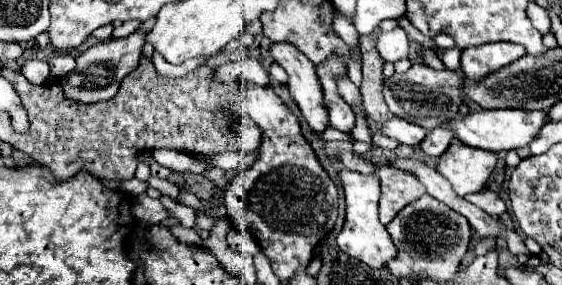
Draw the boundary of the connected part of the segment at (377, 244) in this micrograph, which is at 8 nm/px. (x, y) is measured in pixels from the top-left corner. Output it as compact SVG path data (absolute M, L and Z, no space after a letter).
M348 169L340 171L340 183L344 187L344 195L346 195L346 221L342 231L338 233L338 247L364 261L366 265L380 269L386 265L388 259L392 259L396 255L396 247L392 245L392 239L386 231L386 227L380 223L378 219L378 197L380 197L380 181L376 177L370 175L360 175Z

